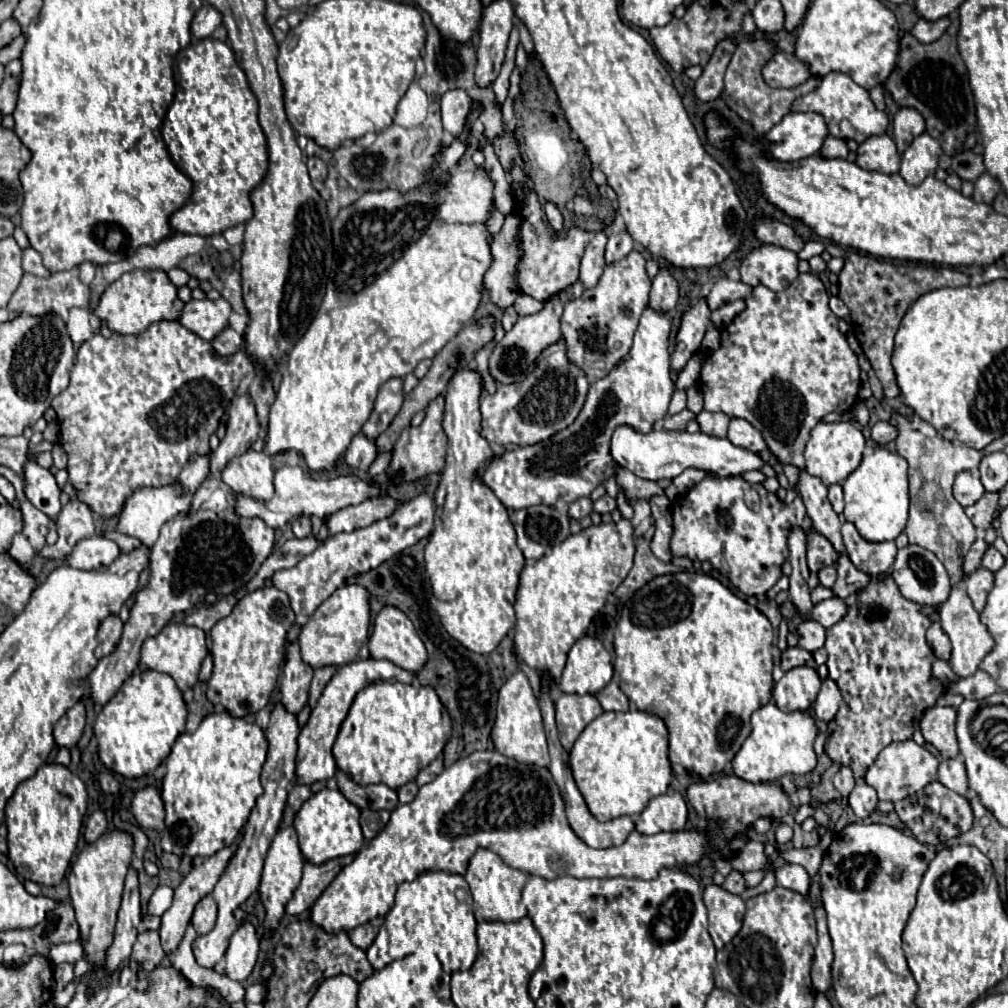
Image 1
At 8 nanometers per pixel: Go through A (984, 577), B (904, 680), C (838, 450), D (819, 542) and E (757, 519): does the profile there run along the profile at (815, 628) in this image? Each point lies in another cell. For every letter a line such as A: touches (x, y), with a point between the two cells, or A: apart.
A: apart
B: touches (825, 638)
C: apart
D: apart
E: apart

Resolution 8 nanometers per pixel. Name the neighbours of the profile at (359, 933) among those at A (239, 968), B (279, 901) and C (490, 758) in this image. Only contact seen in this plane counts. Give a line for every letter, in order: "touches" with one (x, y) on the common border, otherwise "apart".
A: apart
B: apart
C: touches (367, 921)

